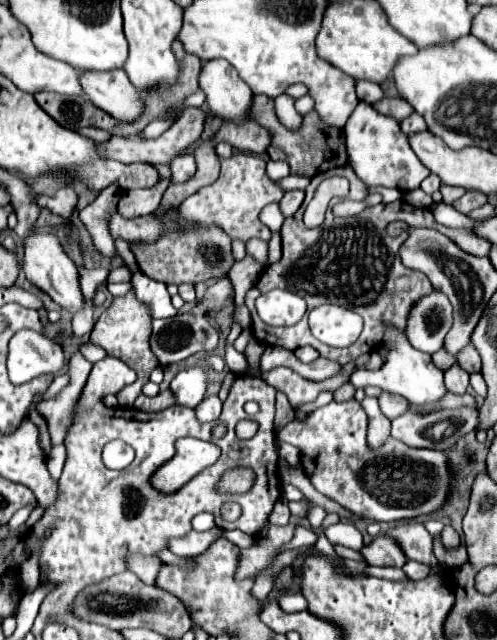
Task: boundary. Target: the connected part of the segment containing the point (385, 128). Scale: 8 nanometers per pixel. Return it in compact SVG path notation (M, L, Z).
M359 102L345 124L349 166L361 182L367 186L395 188L399 192L409 192L419 188L419 184L429 176L429 170L417 160L415 152L409 148L407 136L401 132L399 122L393 116L385 116L373 110L373 106Z

